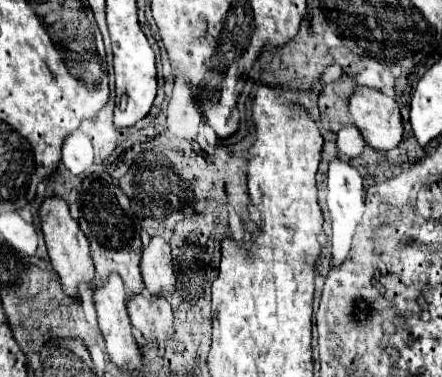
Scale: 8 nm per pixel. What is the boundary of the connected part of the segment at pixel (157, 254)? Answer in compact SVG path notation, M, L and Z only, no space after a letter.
M152 237L150 243L142 249L140 273L144 279L144 287L150 295L172 295L176 275L170 245L162 237Z

